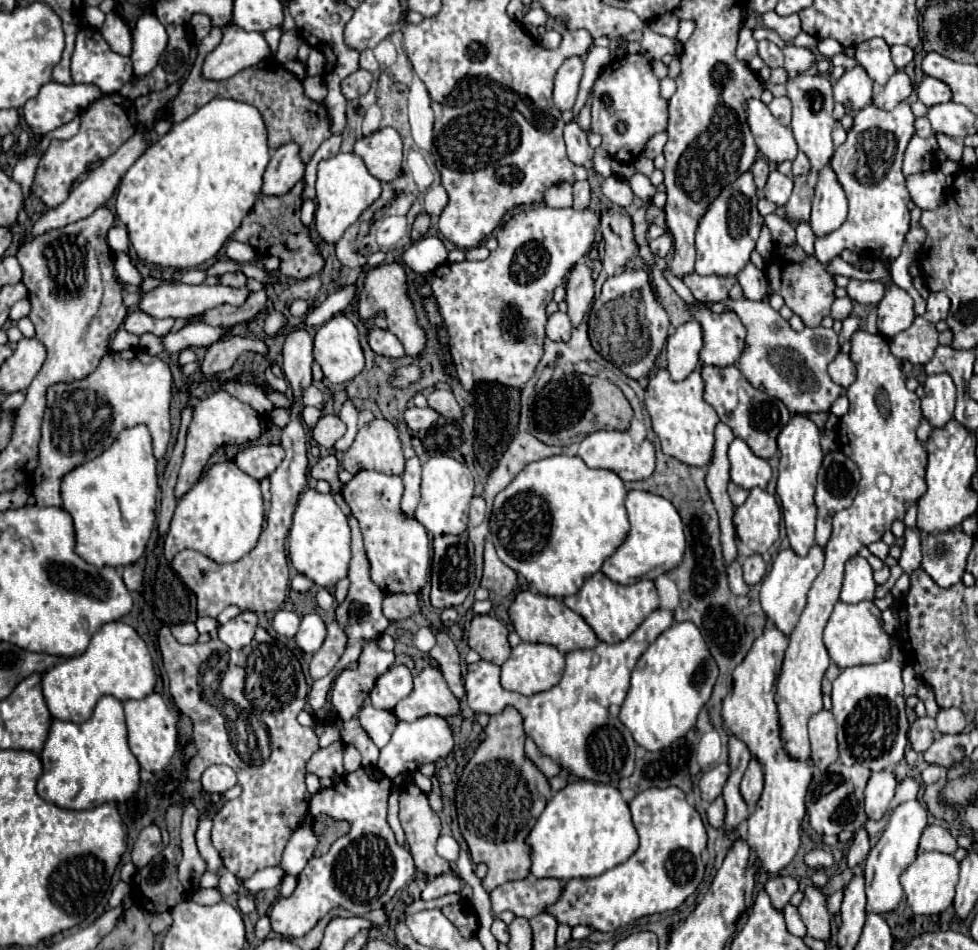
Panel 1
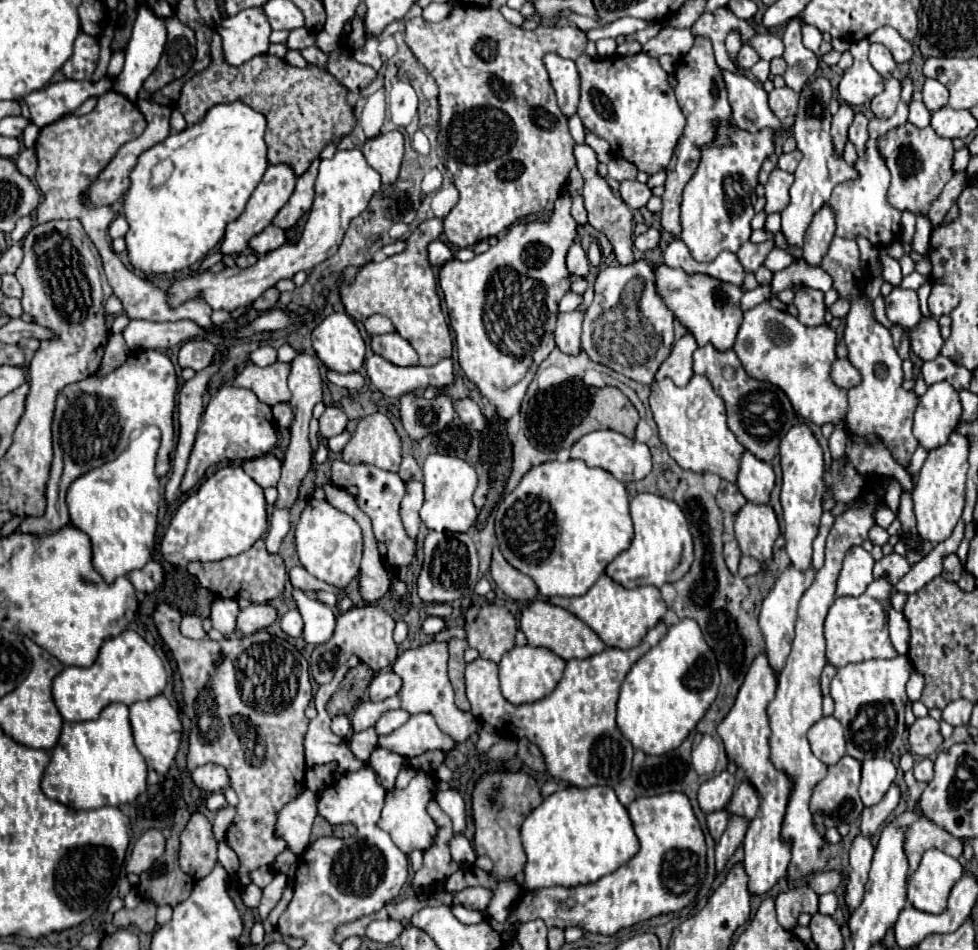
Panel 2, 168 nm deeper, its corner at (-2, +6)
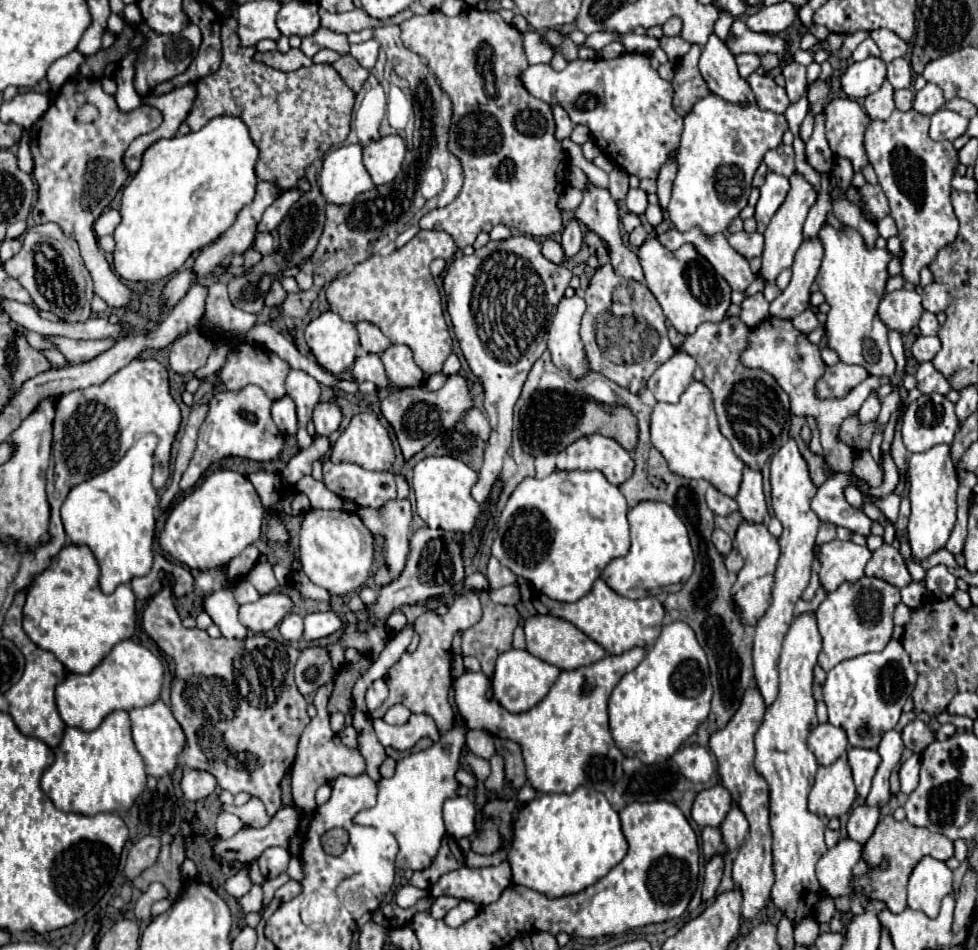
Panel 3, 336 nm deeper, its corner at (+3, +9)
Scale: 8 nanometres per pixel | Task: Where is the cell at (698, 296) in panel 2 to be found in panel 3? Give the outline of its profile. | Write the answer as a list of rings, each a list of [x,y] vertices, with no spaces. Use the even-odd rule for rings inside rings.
[[[648,238],[638,248],[638,260],[646,276],[646,286],[658,300],[664,310],[664,316],[672,322],[672,326],[688,336],[694,334],[702,322],[720,322],[730,306],[730,286],[728,282],[716,274],[712,264],[696,252],[692,244],[684,244],[678,250],[664,248],[658,238]]]

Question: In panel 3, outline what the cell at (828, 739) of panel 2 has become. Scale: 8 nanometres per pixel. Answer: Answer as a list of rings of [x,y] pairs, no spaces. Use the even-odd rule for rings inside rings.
[[[826,722],[826,724],[818,724],[810,732],[808,746],[814,752],[820,766],[830,766],[840,756],[844,756],[844,752],[848,750],[848,740],[846,740],[844,730]]]

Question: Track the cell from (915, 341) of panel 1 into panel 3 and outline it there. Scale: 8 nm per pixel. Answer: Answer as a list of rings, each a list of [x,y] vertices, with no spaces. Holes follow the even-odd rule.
[[[918,336],[916,342],[912,344],[912,356],[918,362],[930,362],[938,350],[940,350],[938,336]]]

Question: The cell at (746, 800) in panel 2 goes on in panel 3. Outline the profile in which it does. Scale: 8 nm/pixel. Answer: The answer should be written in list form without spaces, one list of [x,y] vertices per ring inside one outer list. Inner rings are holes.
[[[732,806],[732,810],[728,812],[726,820],[720,826],[720,832],[722,832],[724,846],[728,852],[738,850],[744,844],[744,838],[748,834],[748,820],[738,806]]]

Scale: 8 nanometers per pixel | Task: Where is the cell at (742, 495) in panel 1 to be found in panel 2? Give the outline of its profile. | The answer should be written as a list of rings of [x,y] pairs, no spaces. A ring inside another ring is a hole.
[[[721,481],[719,493],[717,493],[717,505],[727,511],[727,513],[737,513],[745,505],[745,497],[741,497],[741,491],[737,489],[735,483]]]

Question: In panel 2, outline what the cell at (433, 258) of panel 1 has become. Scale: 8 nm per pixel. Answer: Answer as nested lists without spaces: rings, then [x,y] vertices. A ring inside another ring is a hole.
[[[431,241],[427,247],[427,255],[429,255],[429,263],[433,267],[441,267],[449,259],[453,259],[453,251],[443,241]]]

